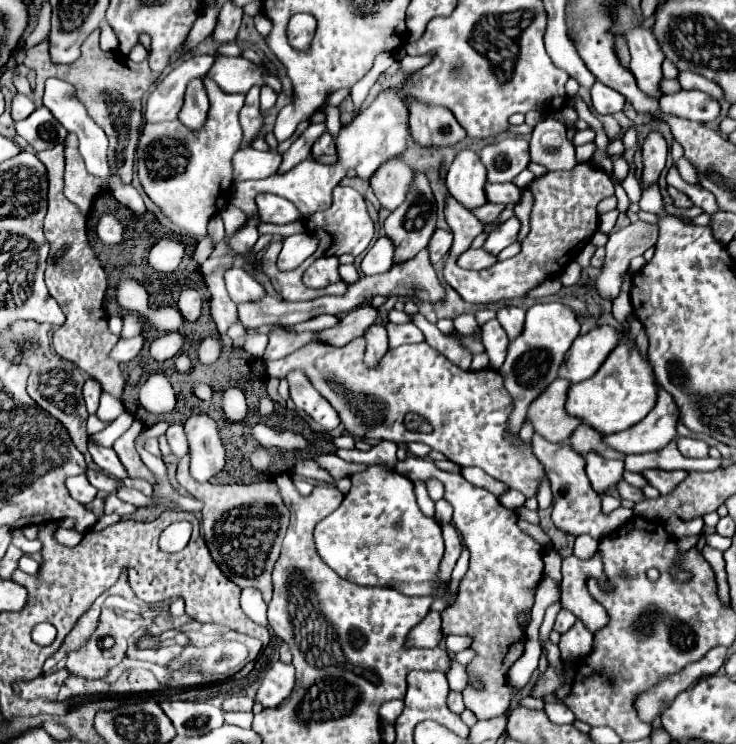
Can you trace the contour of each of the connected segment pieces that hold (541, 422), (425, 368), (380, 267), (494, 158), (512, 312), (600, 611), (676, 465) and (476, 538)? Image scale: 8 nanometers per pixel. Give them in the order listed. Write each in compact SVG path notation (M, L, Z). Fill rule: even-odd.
M554 380L532 404L528 410L528 420L534 426L534 432L546 438L548 442L564 442L570 438L578 426L578 418L572 418L564 410L566 392L570 382Z
M362 338L346 346L322 344L322 396L338 412L344 428L362 440L390 440L396 444L422 442L442 452L460 468L478 466L508 488L520 490L526 498L534 496L538 478L544 478L542 464L536 462L528 444L506 434L506 420L512 398L504 390L496 370L462 372L426 342L390 348L376 368L364 362ZM414 412L434 430L436 438L424 438L404 428L404 416Z
M380 236L374 246L368 250L368 254L362 260L362 272L364 274L378 274L378 272L386 272L392 266L394 258L394 246L390 242L390 238Z
M506 138L484 146L480 160L488 170L488 182L512 182L530 164L528 142L524 138Z
M504 306L504 308L500 308L496 312L496 318L502 324L502 328L506 330L510 340L514 340L522 332L522 326L524 326L524 310L522 308L518 308L518 306Z
M598 554L592 560L578 560L571 555L563 559L561 581L561 606L564 610L570 610L592 634L602 630L608 622L606 608L600 606L588 592L588 578L597 578L602 587L610 588L605 582L603 564L598 560Z
M670 442L670 446L664 446L662 450L650 452L650 454L640 454L640 456L626 456L624 458L624 468L630 472L640 472L640 470L650 470L650 468L660 468L660 470L716 470L720 466L720 460L714 458L682 458L682 454L676 448L676 442Z
M408 456L404 462L396 464L396 472L414 480L440 480L444 484L444 500L452 504L454 508L454 526L456 530L462 534L462 540L466 544L466 548L470 550L470 568L464 576L464 580L460 582L460 594L456 604L452 604L448 610L442 612L442 634L450 636L468 636L472 638L470 650L476 652L476 656L472 658L470 664L466 664L466 676L468 676L468 684L462 692L464 696L464 704L468 710L472 710L476 714L478 720L486 720L486 718L496 718L508 712L510 702L514 700L514 696L520 692L520 688L512 688L508 684L508 672L510 666L524 654L524 644L528 640L526 636L526 626L530 624L530 610L534 606L534 594L536 594L536 586L542 580L542 570L544 570L544 562L542 562L542 548L540 544L530 538L526 532L522 532L516 526L516 512L508 510L504 506L500 506L498 498L490 492L486 492L484 488L476 488L472 486L468 480L464 480L464 476L458 472L444 472L440 468L434 466L434 462L430 458L416 458L416 456ZM520 616L526 618L526 622L520 622ZM472 680L480 680L482 688L474 688Z

